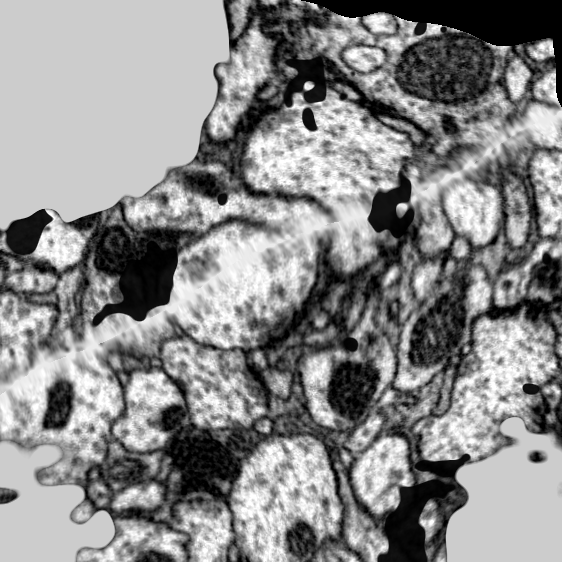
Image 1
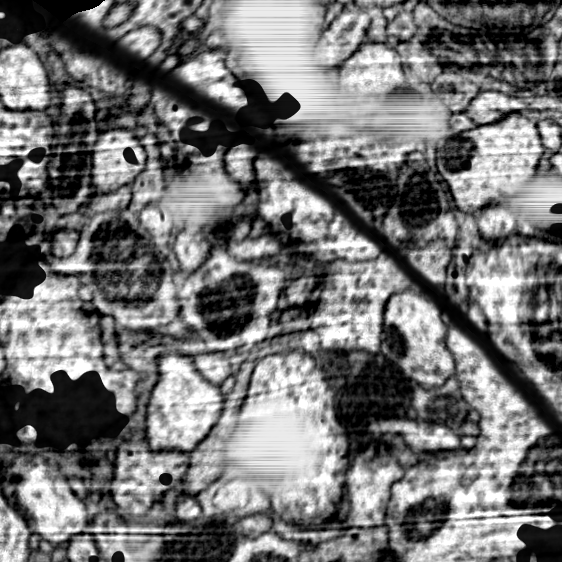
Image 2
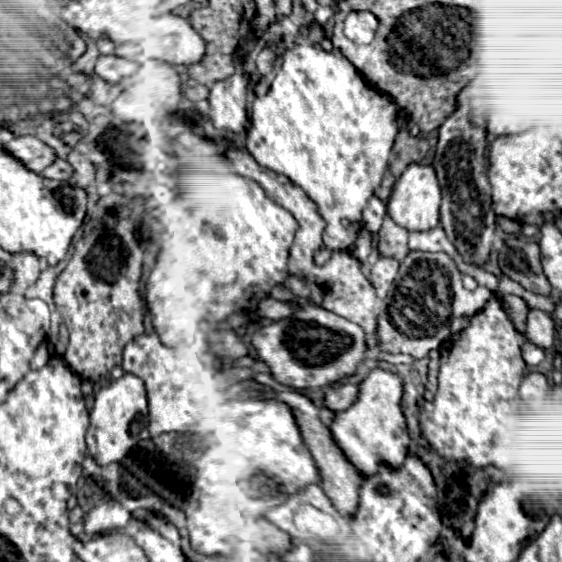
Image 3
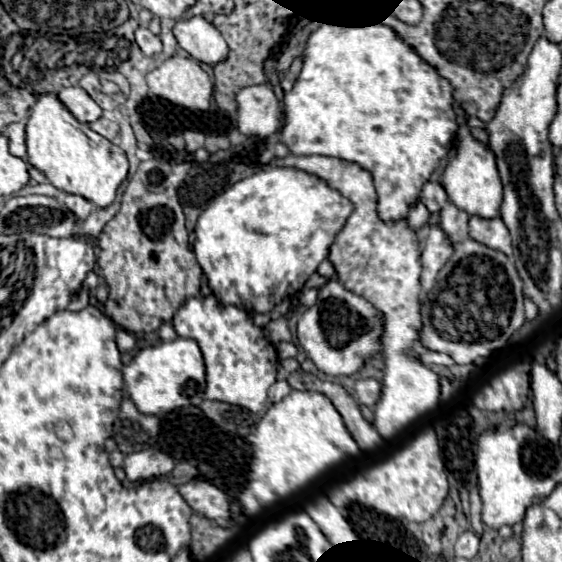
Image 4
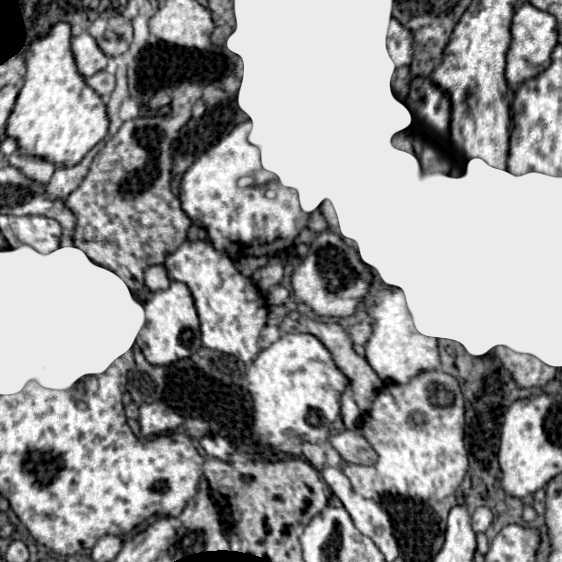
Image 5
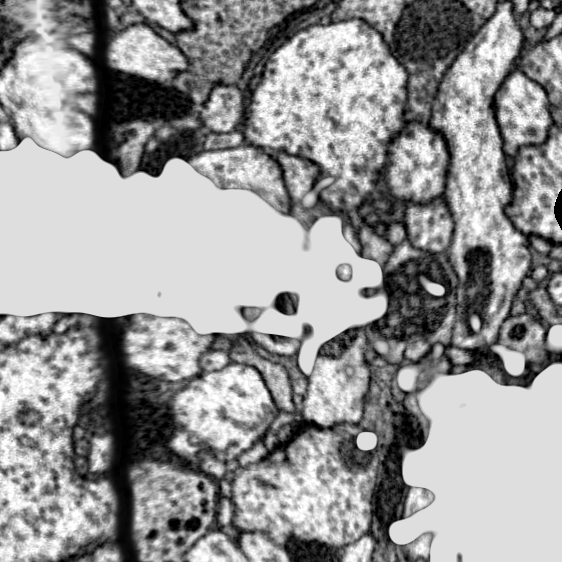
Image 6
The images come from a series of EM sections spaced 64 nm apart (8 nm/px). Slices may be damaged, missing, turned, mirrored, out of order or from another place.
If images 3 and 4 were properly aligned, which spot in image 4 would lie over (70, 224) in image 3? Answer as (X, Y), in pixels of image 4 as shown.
(115, 179)

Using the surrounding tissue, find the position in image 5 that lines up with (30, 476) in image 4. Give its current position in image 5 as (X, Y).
(46, 421)

